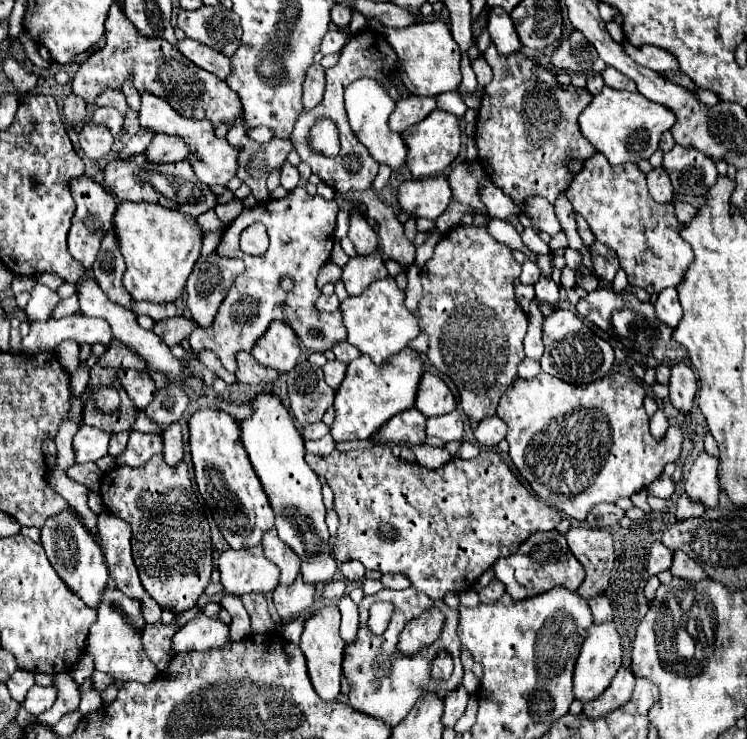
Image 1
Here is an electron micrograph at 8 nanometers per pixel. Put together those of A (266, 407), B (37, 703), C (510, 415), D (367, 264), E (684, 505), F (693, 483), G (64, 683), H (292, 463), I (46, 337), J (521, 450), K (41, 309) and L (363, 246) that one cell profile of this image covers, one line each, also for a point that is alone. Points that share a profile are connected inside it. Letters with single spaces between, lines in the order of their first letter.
A H
B
C J
D
E
F
G
I
K
L

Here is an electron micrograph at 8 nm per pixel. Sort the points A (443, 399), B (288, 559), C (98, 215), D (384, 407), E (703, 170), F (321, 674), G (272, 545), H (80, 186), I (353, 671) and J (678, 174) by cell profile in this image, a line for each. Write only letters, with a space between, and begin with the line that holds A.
A
B G
C H
D
E J
F
I

